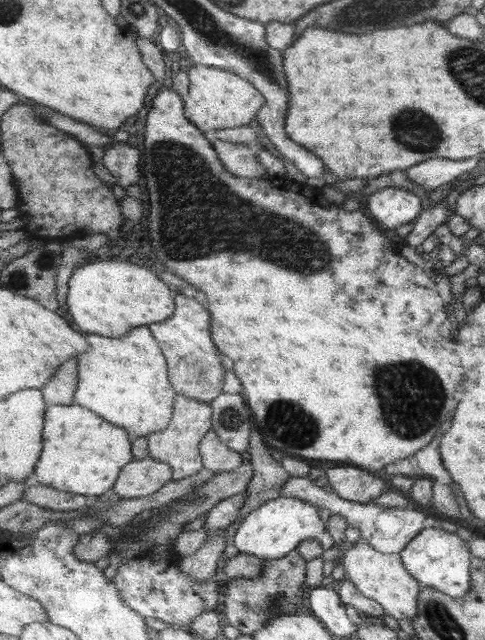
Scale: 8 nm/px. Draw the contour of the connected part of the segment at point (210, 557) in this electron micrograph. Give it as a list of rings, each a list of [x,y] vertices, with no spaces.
[[[205,528],[208,537],[207,543],[202,548],[198,549],[198,552],[192,556],[181,557],[179,565],[186,574],[195,576],[199,582],[203,580],[209,580],[216,573],[218,568],[218,562],[220,562],[220,556],[222,552],[226,550],[226,544],[230,538],[227,538],[226,528],[219,528],[218,530],[212,530],[211,528]]]

